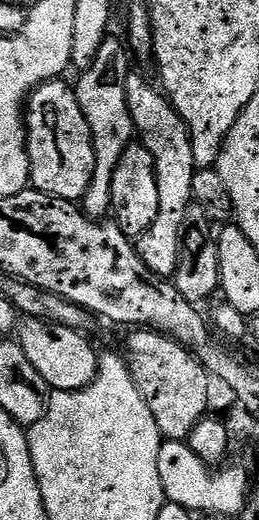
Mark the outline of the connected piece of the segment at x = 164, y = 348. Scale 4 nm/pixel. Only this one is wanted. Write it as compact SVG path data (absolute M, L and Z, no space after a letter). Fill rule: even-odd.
M132 330L128 336L128 352L126 359L128 369L142 394L146 398L146 406L150 406L150 414L154 414L154 422L158 422L158 430L164 440L187 441L194 426L209 415L208 399L212 396L213 381L208 372L200 364L200 359L181 346L173 337L155 330Z

